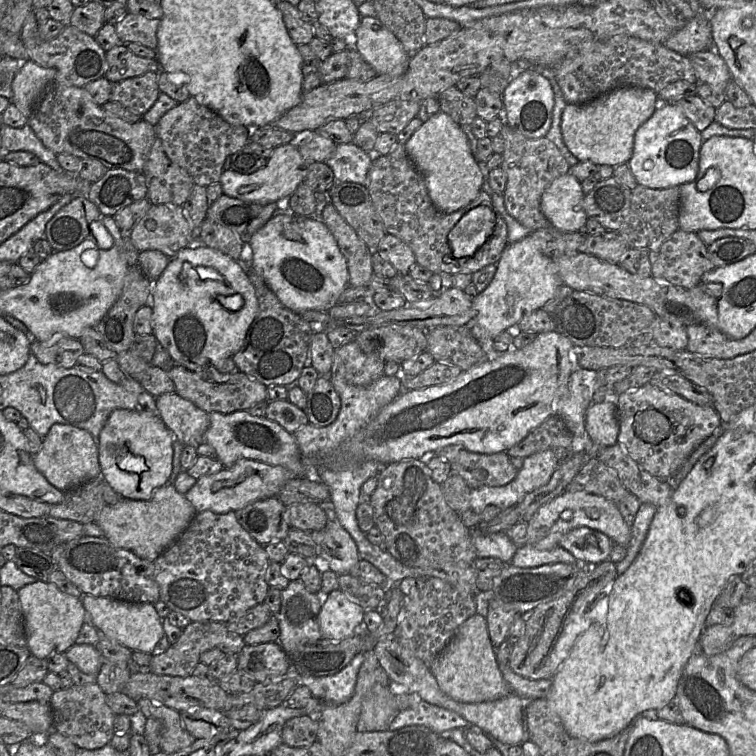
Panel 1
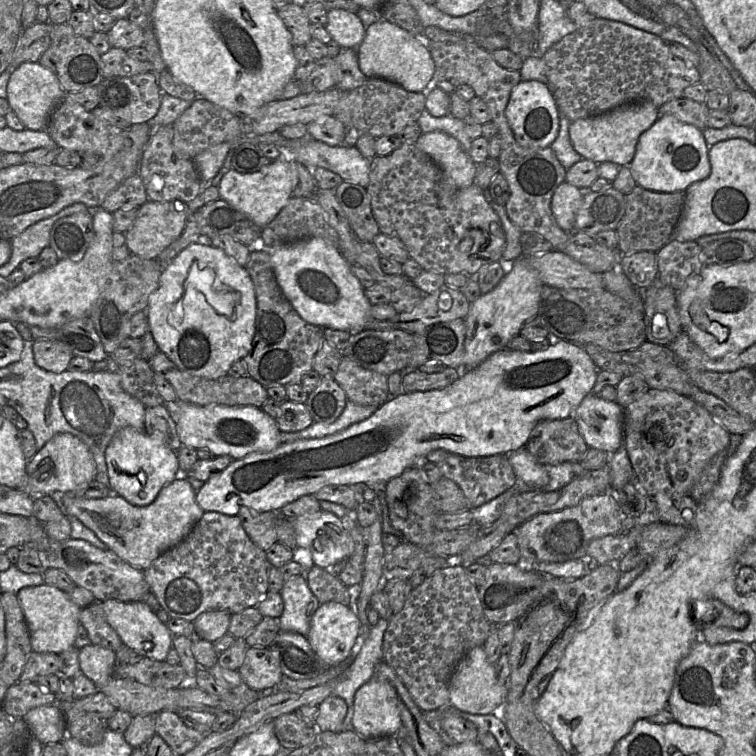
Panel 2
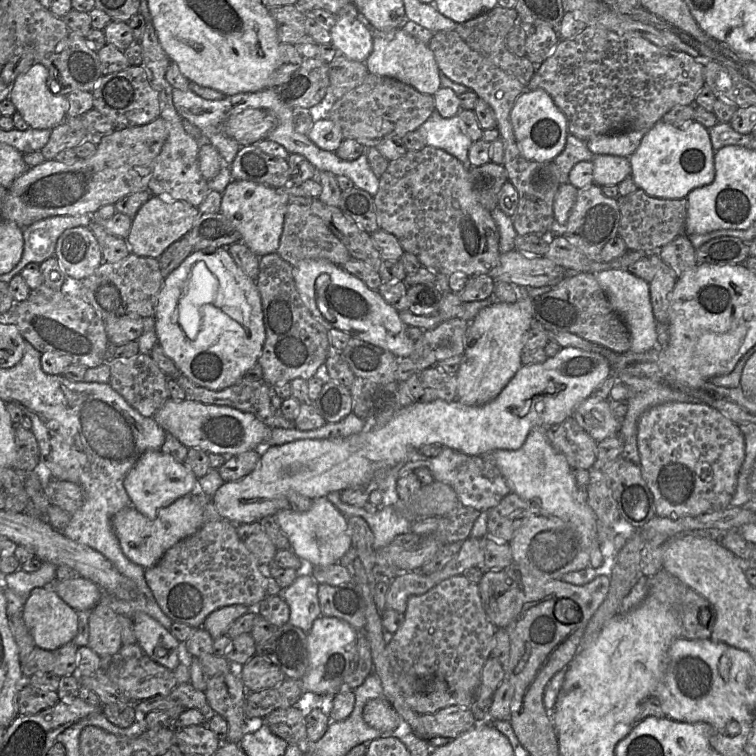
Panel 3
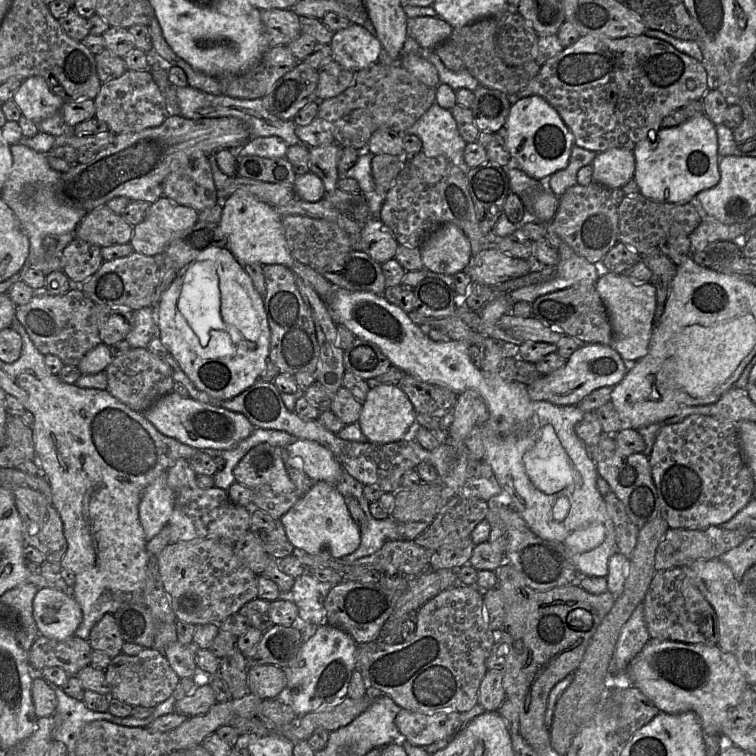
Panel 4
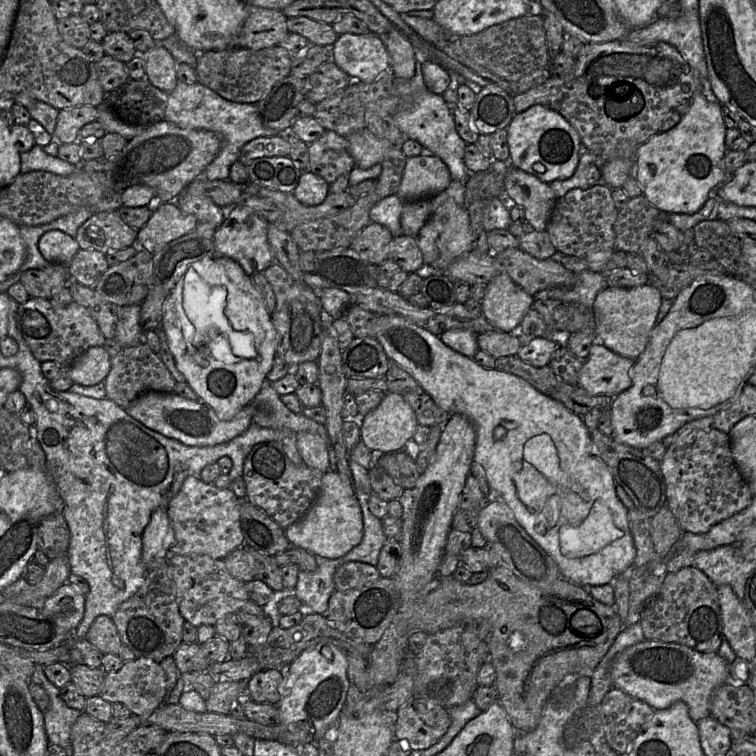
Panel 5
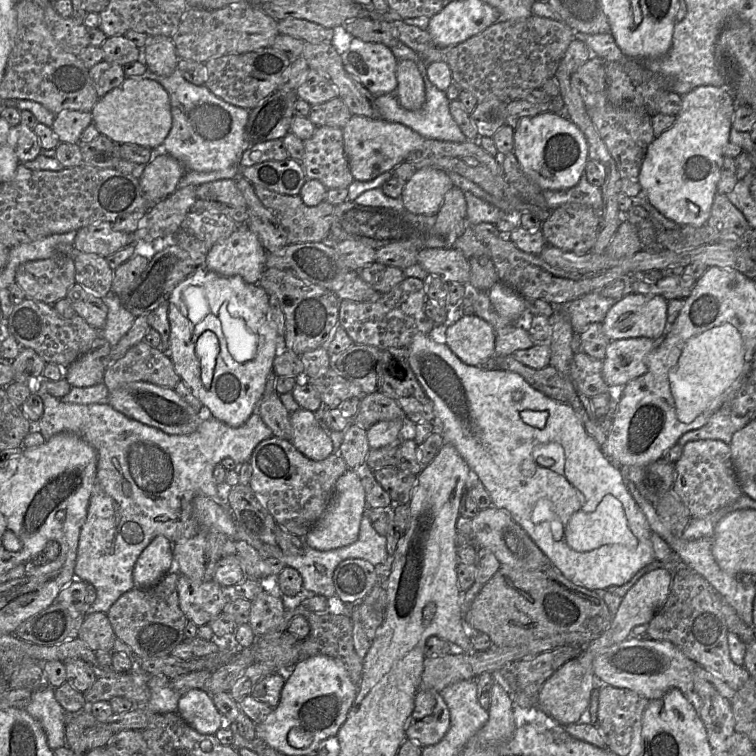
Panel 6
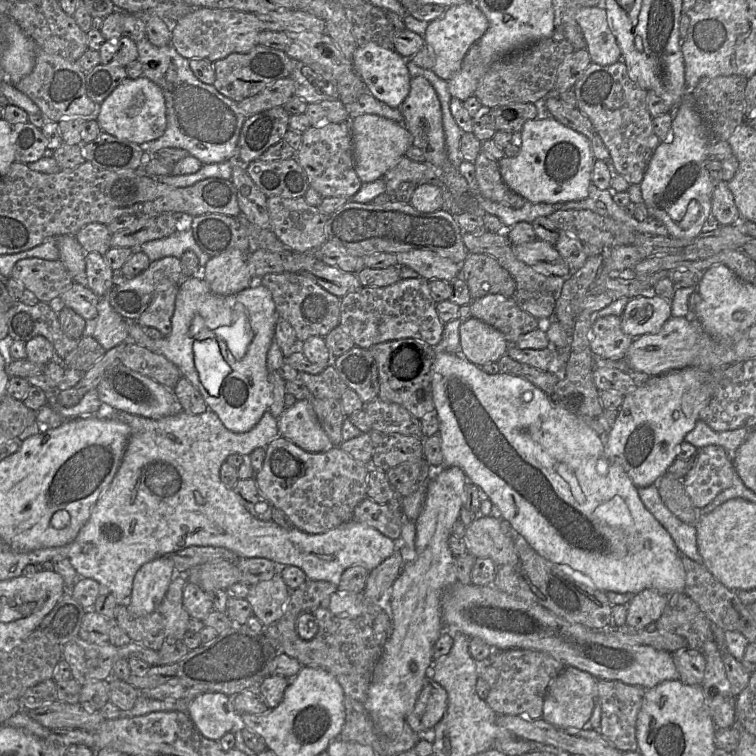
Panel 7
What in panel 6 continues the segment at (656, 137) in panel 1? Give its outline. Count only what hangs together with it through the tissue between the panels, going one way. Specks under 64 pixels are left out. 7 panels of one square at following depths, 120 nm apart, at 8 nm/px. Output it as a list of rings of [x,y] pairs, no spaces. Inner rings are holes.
[[[698,86],[682,96],[681,109],[672,127],[655,138],[647,148],[638,176],[641,192],[658,211],[679,226],[699,228],[709,219],[717,194],[717,183],[724,159],[723,150],[730,142],[729,135],[737,106],[729,87]]]

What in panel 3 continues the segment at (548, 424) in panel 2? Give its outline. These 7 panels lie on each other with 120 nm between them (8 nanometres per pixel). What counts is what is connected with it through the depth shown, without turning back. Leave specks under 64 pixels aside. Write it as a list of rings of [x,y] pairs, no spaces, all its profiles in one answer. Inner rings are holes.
[[[573,416],[547,428],[552,447],[563,454],[573,469],[591,469],[596,461],[597,442],[576,422]]]

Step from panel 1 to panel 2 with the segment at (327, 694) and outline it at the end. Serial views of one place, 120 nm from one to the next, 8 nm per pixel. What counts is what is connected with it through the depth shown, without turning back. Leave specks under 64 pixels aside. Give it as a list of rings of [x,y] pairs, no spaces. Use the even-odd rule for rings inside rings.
[[[380,618],[375,626],[369,628],[366,636],[361,635],[359,653],[355,661],[333,682],[332,695],[344,699],[347,703],[342,731],[352,730],[355,694],[374,676],[376,666],[383,660],[383,638],[388,624],[389,620]]]

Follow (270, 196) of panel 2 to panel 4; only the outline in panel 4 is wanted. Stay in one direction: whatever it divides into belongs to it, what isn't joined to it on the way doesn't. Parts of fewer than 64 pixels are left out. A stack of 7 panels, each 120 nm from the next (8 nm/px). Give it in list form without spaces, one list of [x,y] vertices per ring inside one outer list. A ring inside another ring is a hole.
[[[237,190],[227,198],[222,199],[222,203],[223,210],[219,225],[226,237],[226,248],[243,267],[247,264],[284,265],[290,268],[296,276],[309,283],[328,306],[336,291],[336,286],[317,271],[293,258],[286,243],[283,218],[275,207],[258,200],[255,196],[243,190]]]

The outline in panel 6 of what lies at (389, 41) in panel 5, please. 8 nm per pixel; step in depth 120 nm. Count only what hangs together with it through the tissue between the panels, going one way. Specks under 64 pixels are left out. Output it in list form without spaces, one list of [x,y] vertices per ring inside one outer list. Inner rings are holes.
[[[401,60],[396,68],[395,96],[400,105],[410,111],[421,109],[426,101],[425,84],[417,65],[412,60]]]

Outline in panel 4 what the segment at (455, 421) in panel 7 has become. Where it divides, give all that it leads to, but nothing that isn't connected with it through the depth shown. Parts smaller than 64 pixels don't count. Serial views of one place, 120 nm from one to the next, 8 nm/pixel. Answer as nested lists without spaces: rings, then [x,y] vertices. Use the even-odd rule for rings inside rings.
[[[336,288],[328,303],[328,310],[337,325],[345,326],[357,338],[377,345],[392,365],[402,369],[406,374],[423,382],[447,388],[457,395],[467,390],[477,392],[489,411],[488,421],[478,427],[481,428],[485,461],[491,466],[505,494],[504,501],[520,514],[537,536],[563,543],[581,576],[607,578],[609,558],[618,551],[616,534],[603,496],[597,488],[599,475],[595,461],[575,432],[575,425],[585,415],[577,405],[560,406],[548,401],[533,401],[526,385],[506,380],[499,374],[485,374],[472,363],[468,353],[470,345],[461,341],[432,340],[410,315],[389,303],[384,295]]]

